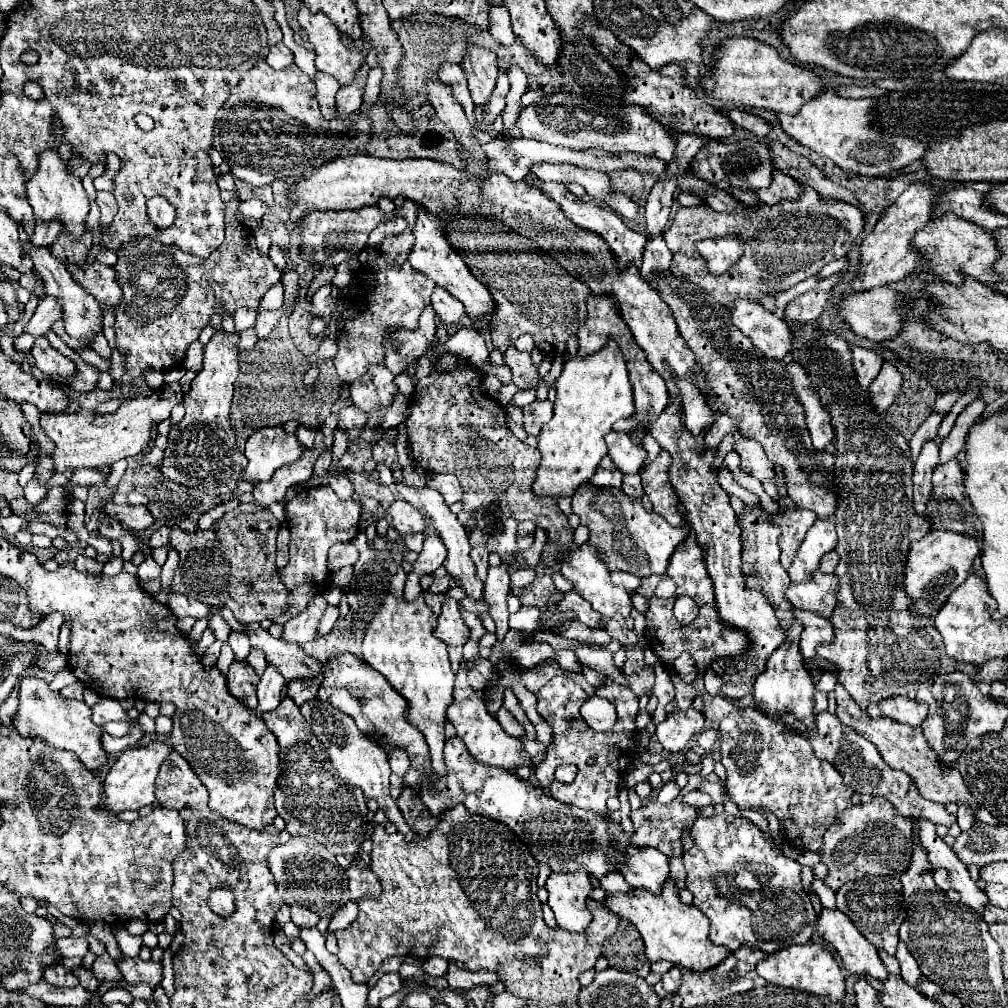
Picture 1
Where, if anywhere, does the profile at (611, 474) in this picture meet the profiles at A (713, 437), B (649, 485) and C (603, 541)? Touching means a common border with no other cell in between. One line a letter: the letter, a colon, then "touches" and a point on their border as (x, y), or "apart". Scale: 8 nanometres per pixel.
A: apart
B: apart
C: touches (603, 486)

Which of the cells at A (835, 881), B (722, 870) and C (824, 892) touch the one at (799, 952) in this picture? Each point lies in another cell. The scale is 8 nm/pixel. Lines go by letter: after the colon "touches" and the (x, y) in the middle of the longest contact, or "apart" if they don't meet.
A: apart
B: touches (788, 947)
C: apart

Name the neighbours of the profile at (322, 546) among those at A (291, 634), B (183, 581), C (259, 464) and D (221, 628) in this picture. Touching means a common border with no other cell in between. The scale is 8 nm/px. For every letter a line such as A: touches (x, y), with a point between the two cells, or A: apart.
A: touches (308, 604)
B: touches (286, 589)
C: apart
D: apart

